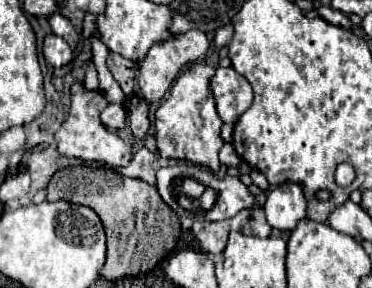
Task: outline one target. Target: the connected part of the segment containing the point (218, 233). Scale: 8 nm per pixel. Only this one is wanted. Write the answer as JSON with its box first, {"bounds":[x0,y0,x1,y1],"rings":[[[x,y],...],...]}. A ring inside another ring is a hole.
{"bounds":[192,220,230,256],"rings":[[[196,220],[192,226],[192,232],[194,232],[196,240],[200,242],[202,250],[206,250],[212,256],[220,256],[226,248],[226,242],[228,242],[230,222],[228,220],[222,220],[222,222]]]}

